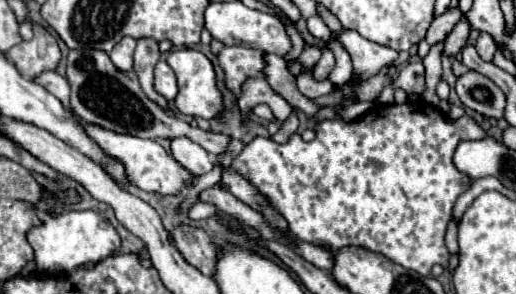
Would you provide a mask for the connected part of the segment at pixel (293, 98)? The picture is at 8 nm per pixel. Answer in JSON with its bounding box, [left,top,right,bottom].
[263,53,317,117]

